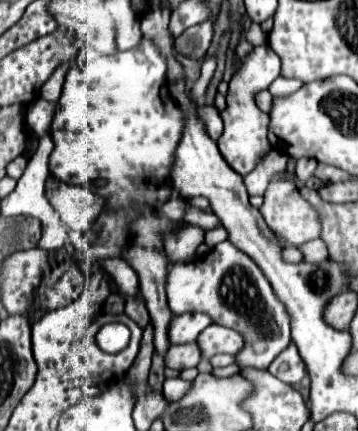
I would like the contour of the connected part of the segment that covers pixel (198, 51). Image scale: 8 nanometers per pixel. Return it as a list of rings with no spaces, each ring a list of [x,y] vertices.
[[[212,22],[192,26],[186,32],[182,32],[180,38],[176,38],[176,50],[186,58],[202,60],[206,56],[210,42],[212,42],[212,36],[214,36]]]

